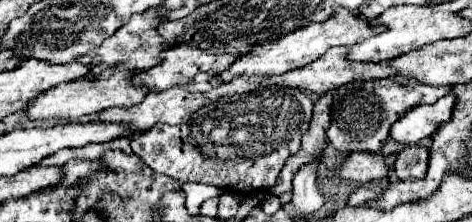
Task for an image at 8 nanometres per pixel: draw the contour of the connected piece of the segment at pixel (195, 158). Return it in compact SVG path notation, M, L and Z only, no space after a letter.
M291 86L259 88L203 106L187 124L157 124L145 134L135 134L131 148L157 174L181 182L213 184L235 192L235 196L249 196L249 192L253 196L275 186L287 158L299 150L311 116L313 100L303 90Z

